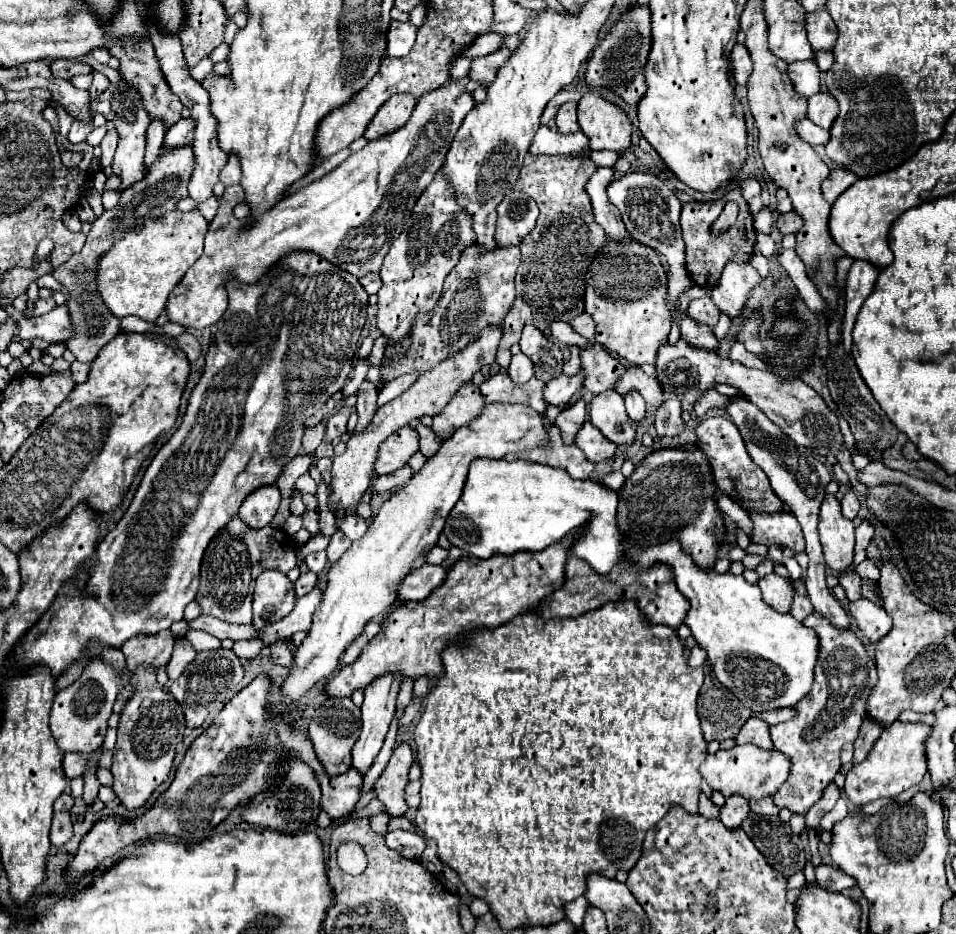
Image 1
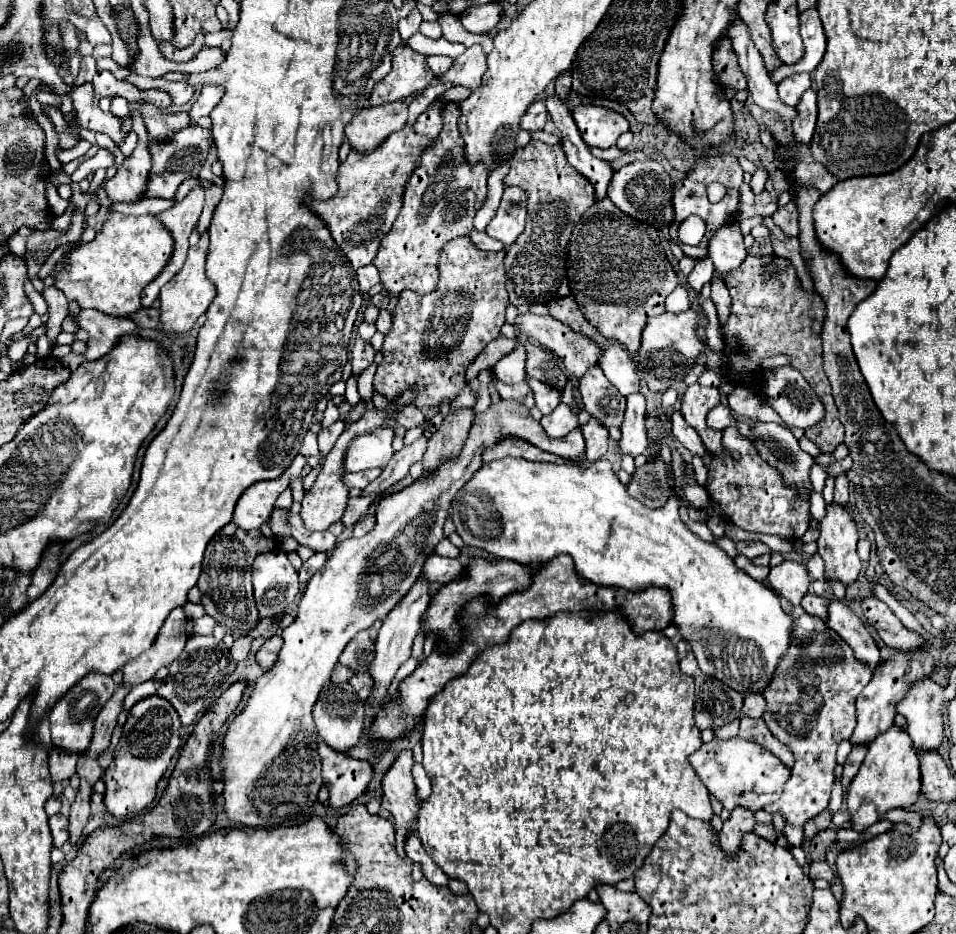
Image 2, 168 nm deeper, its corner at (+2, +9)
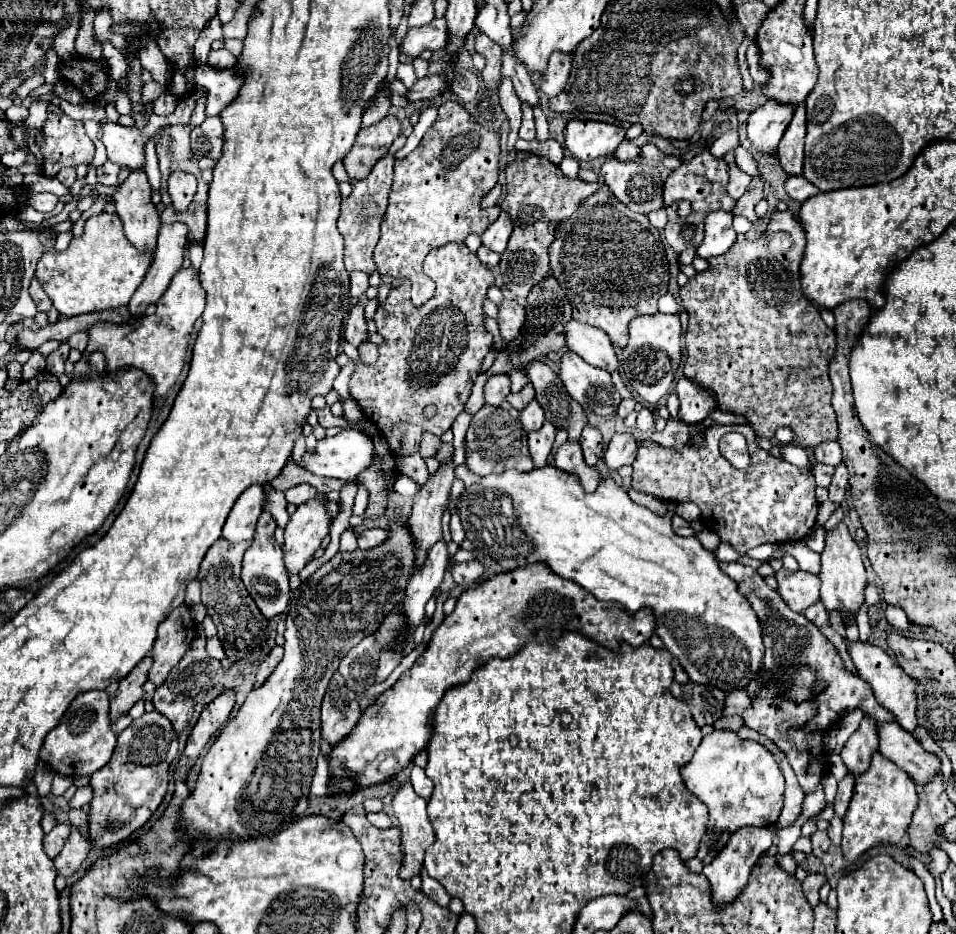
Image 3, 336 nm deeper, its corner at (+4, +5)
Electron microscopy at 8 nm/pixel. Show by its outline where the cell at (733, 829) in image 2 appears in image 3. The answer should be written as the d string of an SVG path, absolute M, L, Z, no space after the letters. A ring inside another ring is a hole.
M743 827L743 829L735 831L735 833L729 837L727 845L721 849L721 853L719 853L709 865L703 867L703 875L705 875L705 877L709 879L709 883L711 883L715 903L733 901L733 899L741 893L741 889L743 889L743 885L747 883L749 871L751 871L751 867L755 865L757 857L759 857L763 851L767 851L767 849L771 847L771 843L773 843L771 837L773 837L773 829L767 829L767 827L763 827L763 829Z

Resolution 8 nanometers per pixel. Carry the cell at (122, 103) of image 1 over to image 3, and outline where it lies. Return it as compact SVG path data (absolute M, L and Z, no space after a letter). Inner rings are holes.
M145 169L129 173L129 177L115 189L113 205L123 221L127 239L139 249L155 249L159 213L151 203L151 185Z

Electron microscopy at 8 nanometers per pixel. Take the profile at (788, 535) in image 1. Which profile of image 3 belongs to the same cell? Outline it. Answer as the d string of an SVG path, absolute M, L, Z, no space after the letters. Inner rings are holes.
M713 425L703 435L689 439L679 453L655 441L643 441L633 463L633 489L661 501L697 503L703 525L741 555L763 543L805 539L815 525L819 509L813 473L763 451L755 441L751 425ZM731 431L747 439L751 455L751 465L747 469L735 469L719 451L719 439Z

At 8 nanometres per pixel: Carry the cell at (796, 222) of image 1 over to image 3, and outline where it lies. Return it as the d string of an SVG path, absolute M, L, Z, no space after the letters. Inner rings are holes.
M773 211L771 215L771 223L769 229L765 231L765 235L757 241L735 241L735 245L719 257L709 259L709 273L703 271L699 273L695 279L689 279L689 283L685 287L679 289L681 293L681 301L683 307L689 313L689 327L687 327L687 335L685 335L685 349L687 349L687 361L685 361L685 377L699 383L701 387L705 387L707 391L711 391L719 403L721 411L729 411L735 415L743 415L747 417L749 425L755 429L757 435L761 437L773 437L775 429L779 425L787 425L793 429L795 433L795 441L803 447L803 449L815 449L817 445L825 443L825 441L833 441L837 439L837 421L835 421L835 413L831 407L831 381L829 381L829 361L833 357L835 351L835 333L833 329L829 329L821 315L819 309L811 305L811 301L805 297L803 289L801 289L801 273L799 273L799 265L801 265L801 257L805 251L805 231L799 229L795 217L791 211Z

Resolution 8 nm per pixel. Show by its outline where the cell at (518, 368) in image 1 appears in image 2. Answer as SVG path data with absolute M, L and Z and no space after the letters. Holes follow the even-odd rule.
M517 345L513 353L505 355L495 367L495 377L501 383L519 383L525 379L525 349L523 345Z

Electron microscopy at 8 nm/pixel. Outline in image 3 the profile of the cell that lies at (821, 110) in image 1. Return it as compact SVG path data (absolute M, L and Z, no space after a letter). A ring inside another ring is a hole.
M805 103L795 107L793 121L789 123L783 139L777 147L777 157L783 169L789 175L799 175L803 169L803 141L807 135L807 119L805 119Z

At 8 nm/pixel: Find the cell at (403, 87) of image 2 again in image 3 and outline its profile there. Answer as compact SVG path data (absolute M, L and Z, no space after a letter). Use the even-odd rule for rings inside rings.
M399 63L397 79L401 79L407 89L411 89L411 85L415 85L415 81L417 81L417 75L415 75L413 65L411 65L411 63Z

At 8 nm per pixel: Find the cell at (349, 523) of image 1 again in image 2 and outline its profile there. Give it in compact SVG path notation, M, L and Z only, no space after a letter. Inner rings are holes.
M365 515L353 529L353 537L363 537L367 535L371 529L375 527L375 517L373 515Z

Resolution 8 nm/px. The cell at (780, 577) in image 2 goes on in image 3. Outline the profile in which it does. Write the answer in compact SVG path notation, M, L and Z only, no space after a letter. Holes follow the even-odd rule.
M779 569L775 573L775 579L779 583L779 595L783 597L783 601L787 601L789 609L795 609L795 611L803 611L807 609L809 605L817 603L819 601L819 577L817 575L811 575L811 573L805 573L805 571L793 571L789 573L789 569Z

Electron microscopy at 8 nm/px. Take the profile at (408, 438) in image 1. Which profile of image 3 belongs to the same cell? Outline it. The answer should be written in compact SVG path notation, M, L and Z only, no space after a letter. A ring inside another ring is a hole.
M343 429L335 437L325 437L323 441L319 441L311 455L305 453L301 467L309 469L313 475L319 475L319 477L337 477L343 481L357 481L357 477L373 465L373 459L375 459L375 447L371 437L359 429Z

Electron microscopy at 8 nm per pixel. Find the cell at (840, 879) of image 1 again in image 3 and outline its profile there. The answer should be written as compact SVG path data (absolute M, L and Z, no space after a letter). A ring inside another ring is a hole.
M807 873L805 881L803 881L803 891L807 901L815 907L819 903L819 887L827 883L827 877L823 873Z

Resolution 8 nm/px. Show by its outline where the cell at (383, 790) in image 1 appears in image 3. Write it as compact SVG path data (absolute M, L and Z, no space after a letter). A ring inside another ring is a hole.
M411 781L403 783L393 795L391 809L401 829L403 863L399 877L411 879L423 867L425 849L435 841L433 825L425 811L425 799L413 791Z

